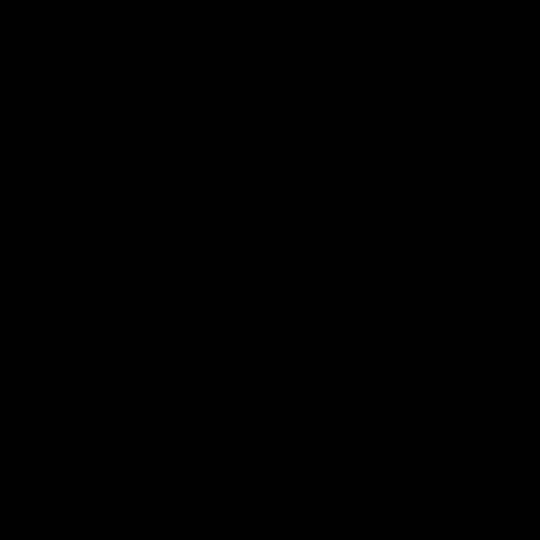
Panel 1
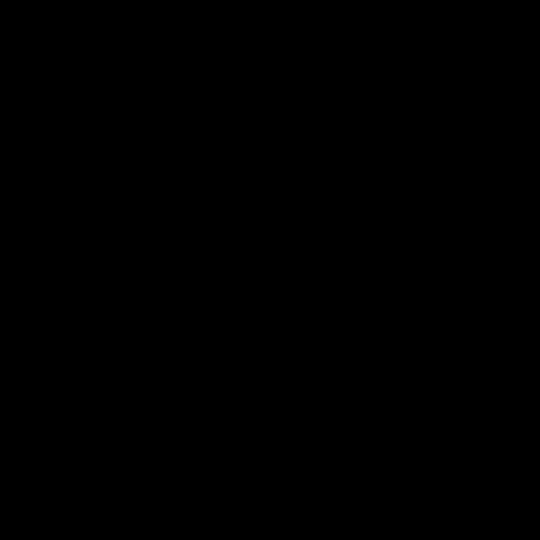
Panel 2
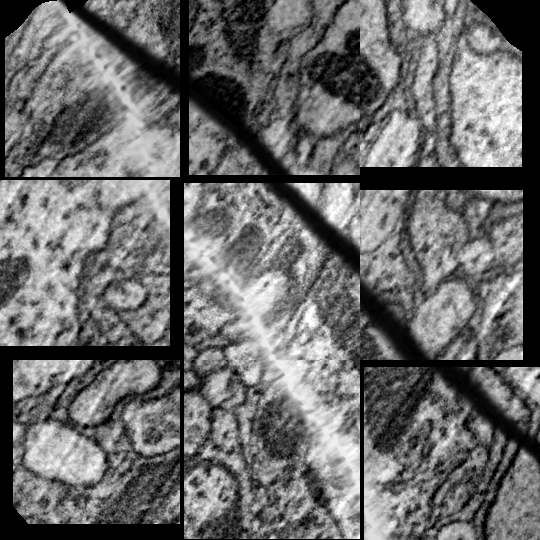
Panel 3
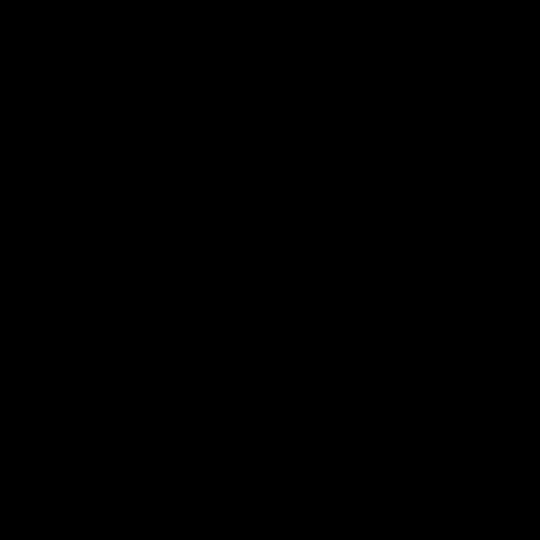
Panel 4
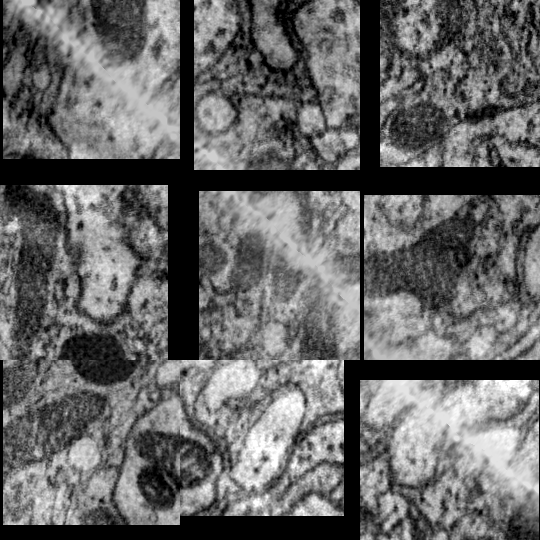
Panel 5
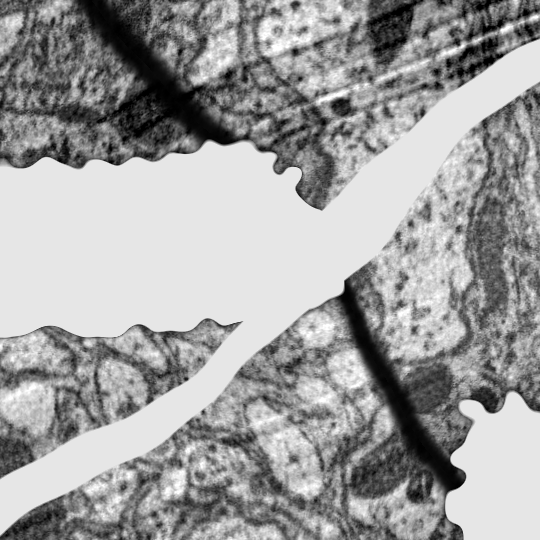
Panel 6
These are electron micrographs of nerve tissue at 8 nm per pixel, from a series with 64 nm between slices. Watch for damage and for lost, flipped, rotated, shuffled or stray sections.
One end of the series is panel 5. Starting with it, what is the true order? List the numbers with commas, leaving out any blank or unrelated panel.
5, 3, 6

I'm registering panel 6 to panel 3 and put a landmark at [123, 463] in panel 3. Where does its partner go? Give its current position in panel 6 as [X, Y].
[163, 4]

